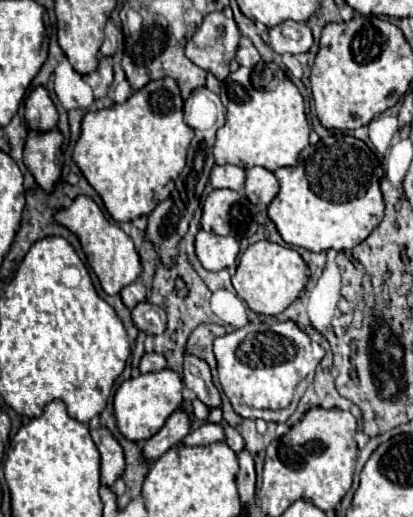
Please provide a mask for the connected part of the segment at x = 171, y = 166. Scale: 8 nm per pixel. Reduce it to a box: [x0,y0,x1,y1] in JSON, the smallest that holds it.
[73,79,193,221]

